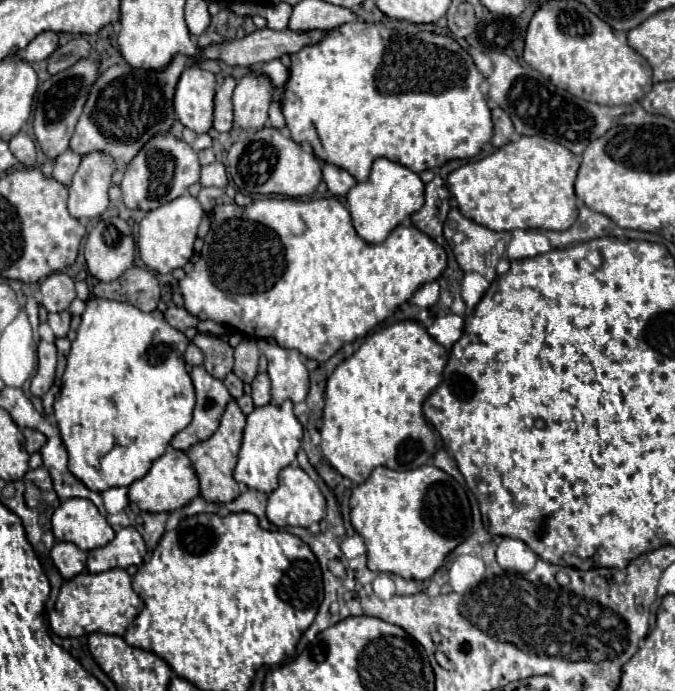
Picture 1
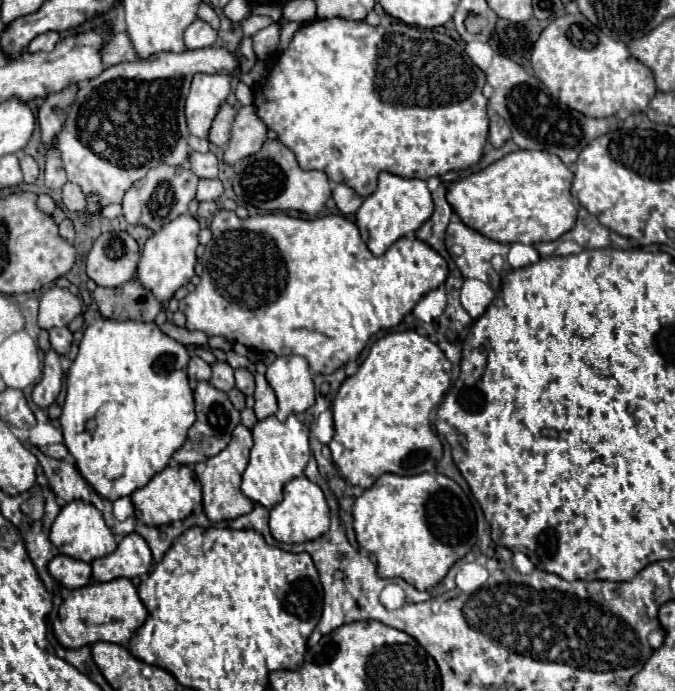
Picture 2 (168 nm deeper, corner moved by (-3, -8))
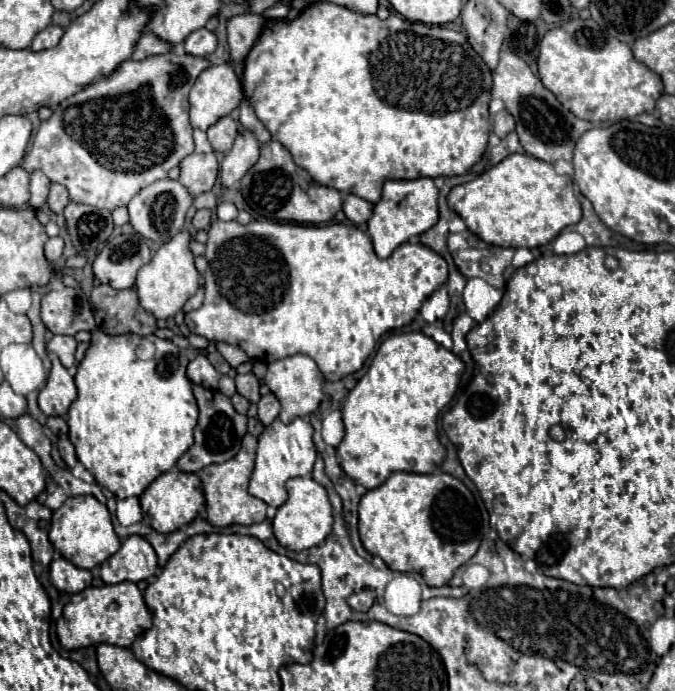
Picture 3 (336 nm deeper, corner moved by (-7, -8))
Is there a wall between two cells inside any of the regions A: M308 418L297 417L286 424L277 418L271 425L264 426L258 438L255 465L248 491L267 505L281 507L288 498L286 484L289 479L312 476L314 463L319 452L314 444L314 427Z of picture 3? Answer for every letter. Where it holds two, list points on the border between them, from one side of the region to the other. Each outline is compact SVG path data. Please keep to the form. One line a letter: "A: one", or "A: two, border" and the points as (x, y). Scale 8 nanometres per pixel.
A: one

